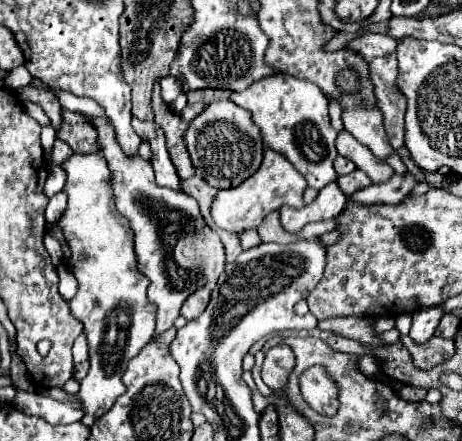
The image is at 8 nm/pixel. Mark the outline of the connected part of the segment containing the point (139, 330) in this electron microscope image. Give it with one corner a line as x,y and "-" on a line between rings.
101,153
71,155
63,163
63,169
67,171
63,191
69,195
69,201
65,213
51,225
49,235
61,243
67,267
79,281
79,291
69,301
69,307
83,323
91,369
87,377
81,379
81,389
75,395
69,395
61,387
39,387
37,393
57,401
77,401
85,415
95,415
95,419
99,419
113,407
117,397
125,393
121,381
123,371
129,359
133,359
153,337
157,307
147,299
149,283
137,269
129,221
115,209
111,171
105,157

